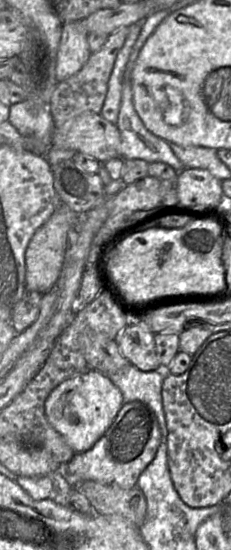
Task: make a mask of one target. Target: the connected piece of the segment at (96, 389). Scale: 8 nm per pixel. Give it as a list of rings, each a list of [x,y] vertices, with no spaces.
[[[89,369],[63,381],[49,394],[45,401],[45,414],[74,453],[82,453],[90,450],[105,434],[123,404],[122,392],[110,378],[103,372]]]

